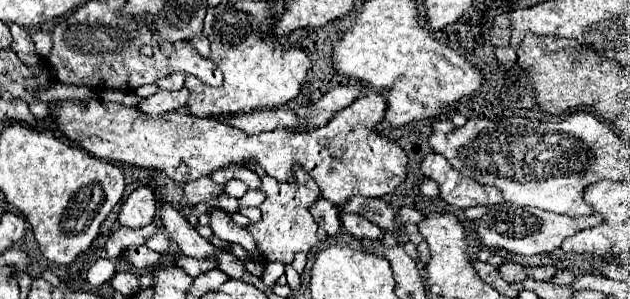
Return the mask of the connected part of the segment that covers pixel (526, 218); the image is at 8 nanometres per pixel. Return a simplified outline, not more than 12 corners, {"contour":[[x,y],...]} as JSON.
{"contour":[[495,204],[475,222],[481,246],[535,256],[601,222]]}

